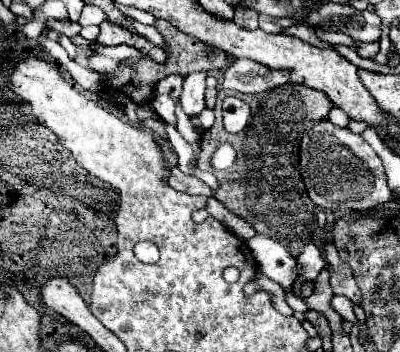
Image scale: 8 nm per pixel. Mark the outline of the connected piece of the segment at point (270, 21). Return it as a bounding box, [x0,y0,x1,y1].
[259,16,283,34]

